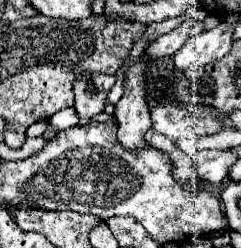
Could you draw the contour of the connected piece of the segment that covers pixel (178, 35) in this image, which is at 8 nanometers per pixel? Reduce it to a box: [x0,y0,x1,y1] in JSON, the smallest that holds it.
[147,20,205,60]

